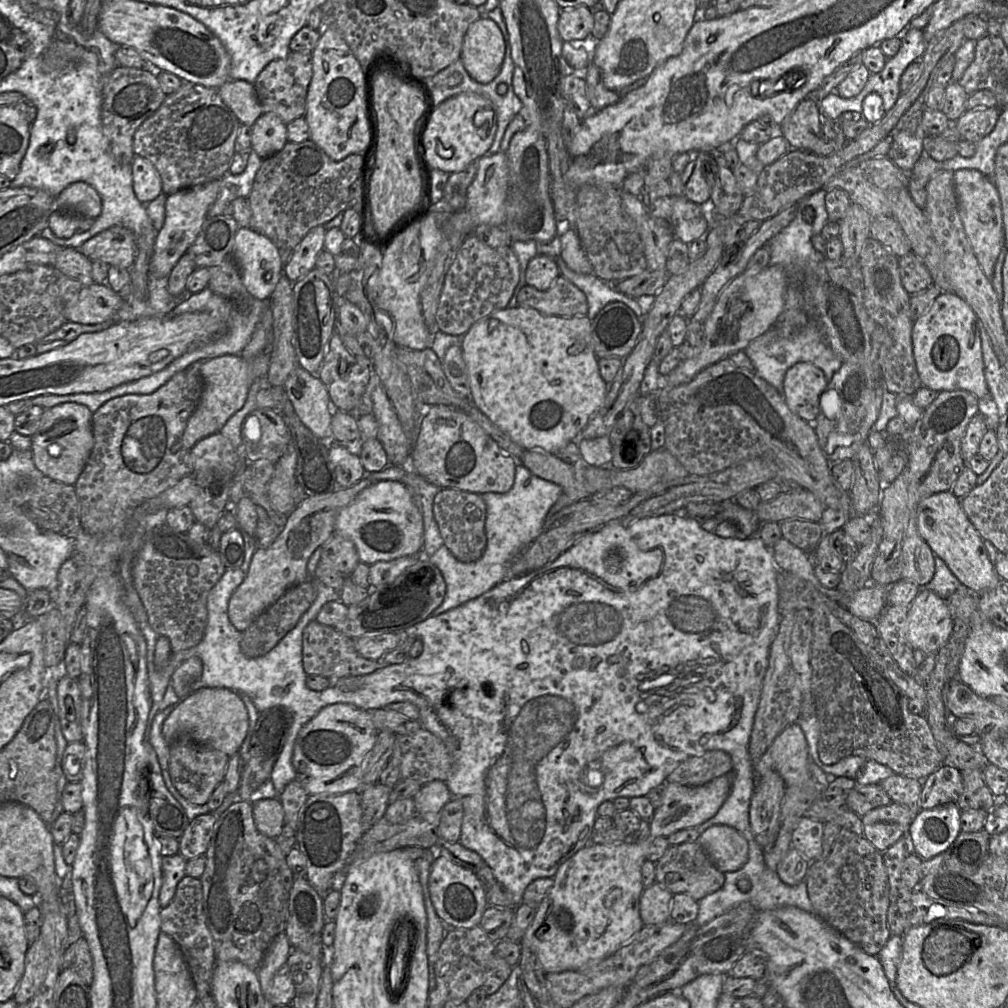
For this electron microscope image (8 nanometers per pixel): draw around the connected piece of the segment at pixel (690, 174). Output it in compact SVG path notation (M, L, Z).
M704 151L688 152L693 157L680 174L684 196L697 204L702 204L710 198L710 187L704 176L704 163L707 153Z

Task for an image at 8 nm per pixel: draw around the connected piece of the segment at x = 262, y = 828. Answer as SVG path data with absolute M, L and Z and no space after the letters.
M277 798L260 799L253 803L253 817L257 830L275 839L282 832L284 809Z

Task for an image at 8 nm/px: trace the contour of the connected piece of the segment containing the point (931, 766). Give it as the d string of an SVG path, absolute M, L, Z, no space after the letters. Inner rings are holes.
M814 603L810 651L811 693L818 720L818 756L824 764L833 764L850 756L862 756L886 765L894 773L923 780L944 764L939 747L924 715L909 711L909 698L891 680L869 654L855 633L834 616L823 603Z

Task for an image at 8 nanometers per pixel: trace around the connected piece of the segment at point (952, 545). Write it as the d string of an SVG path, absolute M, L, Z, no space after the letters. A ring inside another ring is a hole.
M950 490L932 493L918 503L916 526L919 535L946 563L962 586L977 595L997 586L1000 577L989 559L983 538L963 511L960 499Z

